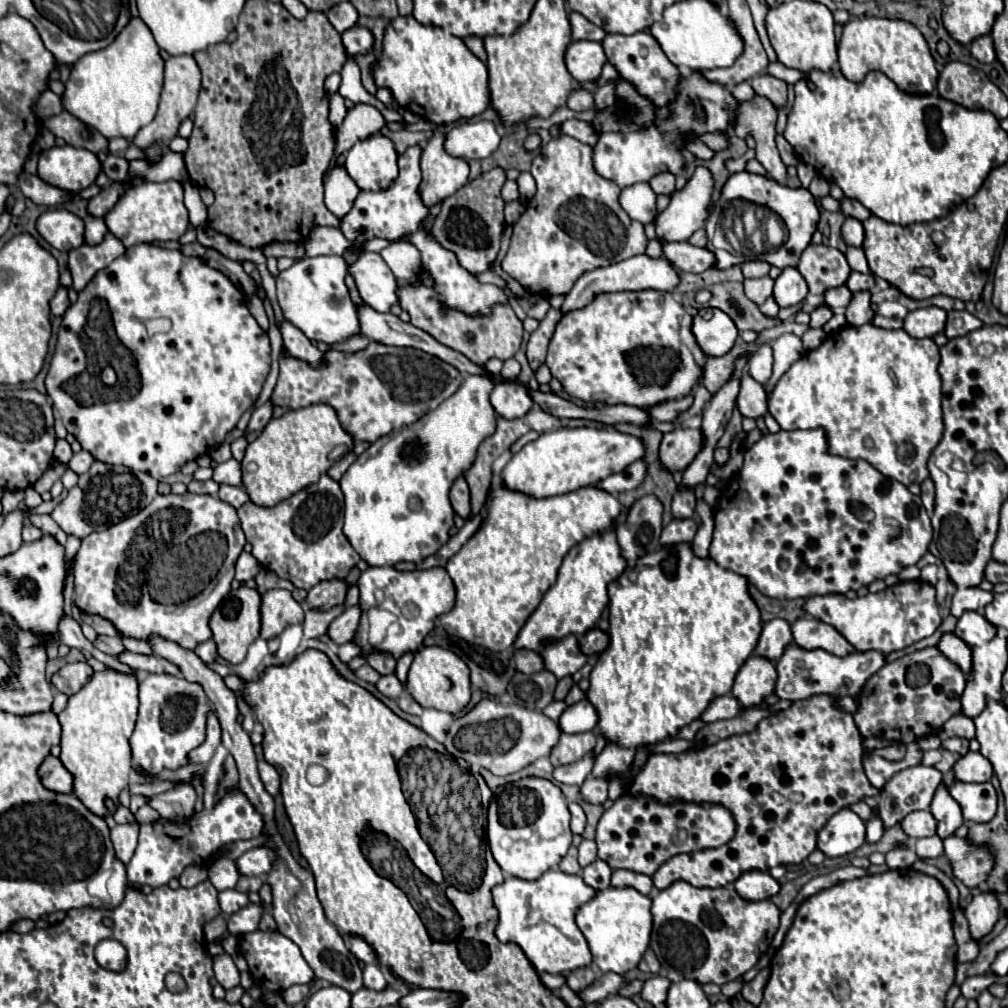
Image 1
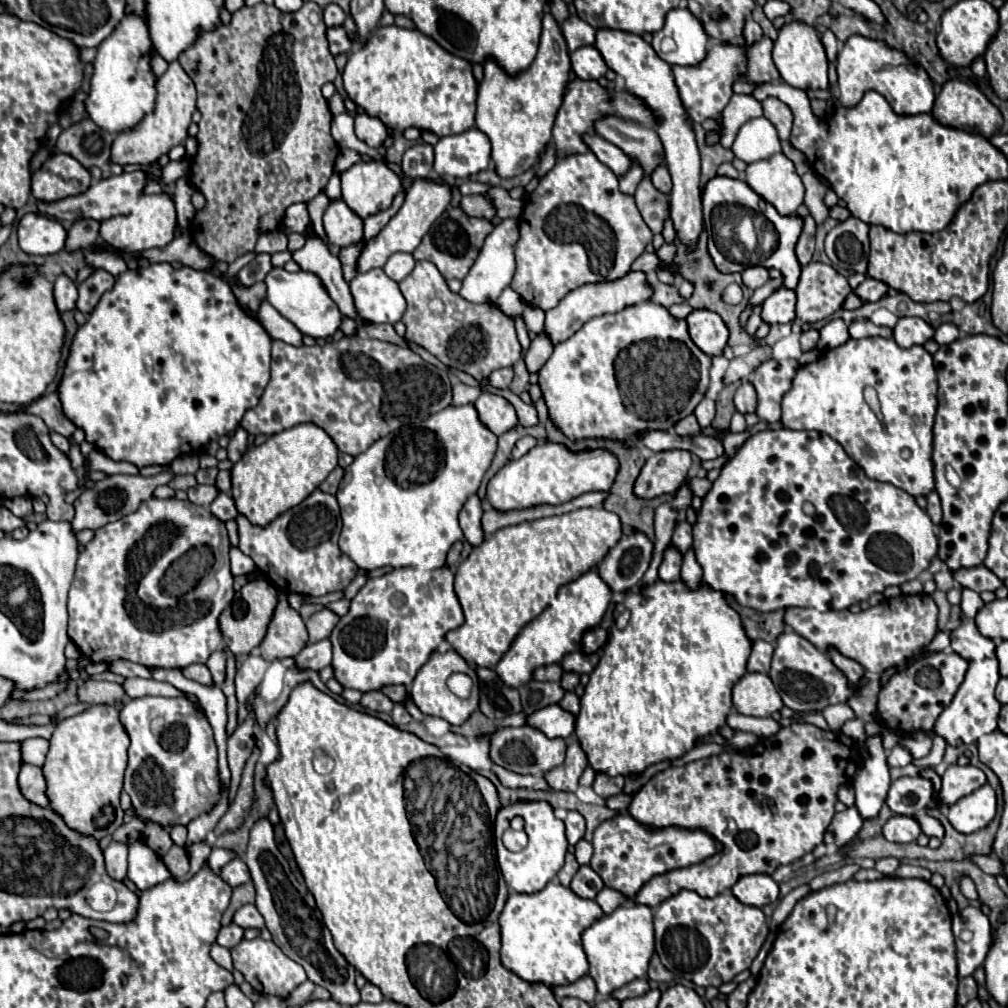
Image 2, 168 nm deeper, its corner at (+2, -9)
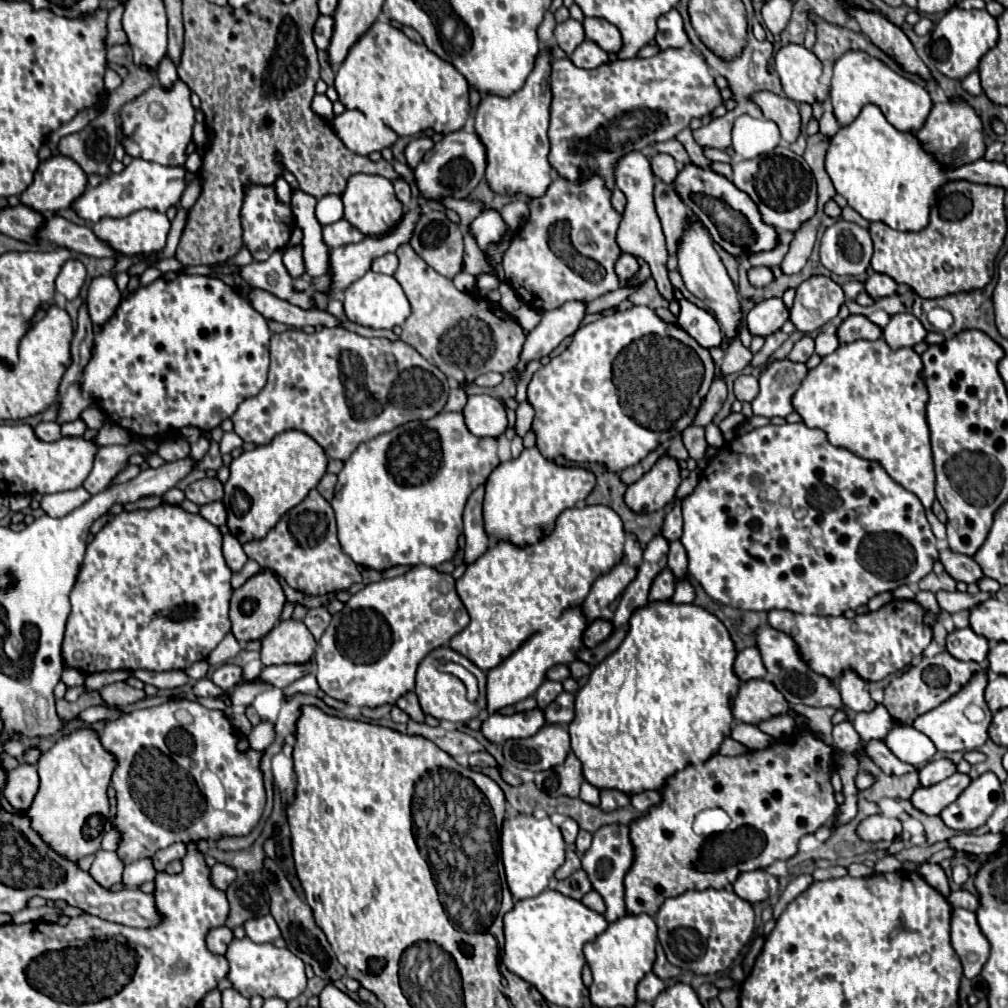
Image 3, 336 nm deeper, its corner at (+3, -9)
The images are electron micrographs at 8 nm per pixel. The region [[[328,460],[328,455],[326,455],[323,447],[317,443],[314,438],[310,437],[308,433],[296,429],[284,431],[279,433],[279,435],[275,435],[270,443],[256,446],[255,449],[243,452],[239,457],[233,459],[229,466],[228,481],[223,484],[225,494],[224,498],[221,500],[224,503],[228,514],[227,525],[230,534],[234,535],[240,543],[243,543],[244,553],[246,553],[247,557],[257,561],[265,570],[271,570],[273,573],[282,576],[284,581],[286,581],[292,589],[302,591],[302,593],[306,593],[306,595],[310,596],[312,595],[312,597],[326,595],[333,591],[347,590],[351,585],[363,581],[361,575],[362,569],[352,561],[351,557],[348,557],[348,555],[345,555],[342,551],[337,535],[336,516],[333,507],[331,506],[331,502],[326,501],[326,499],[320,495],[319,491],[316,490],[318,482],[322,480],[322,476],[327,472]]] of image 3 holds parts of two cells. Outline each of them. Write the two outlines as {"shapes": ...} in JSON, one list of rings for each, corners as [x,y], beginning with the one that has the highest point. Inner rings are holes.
{"shapes":[[[[291,429],[275,435],[274,439],[266,445],[256,446],[251,451],[243,452],[233,459],[229,466],[229,478],[224,487],[224,498],[228,518],[227,525],[230,534],[234,535],[240,543],[263,539],[270,529],[276,526],[281,517],[293,507],[296,507],[308,495],[310,490],[318,486],[328,467],[328,455],[323,447],[304,431]]],[[[316,488],[310,490],[296,507],[287,511],[266,537],[243,543],[243,549],[249,559],[257,561],[265,570],[282,576],[292,589],[312,597],[347,590],[363,581],[362,569],[342,551],[331,502],[326,501]]]]}

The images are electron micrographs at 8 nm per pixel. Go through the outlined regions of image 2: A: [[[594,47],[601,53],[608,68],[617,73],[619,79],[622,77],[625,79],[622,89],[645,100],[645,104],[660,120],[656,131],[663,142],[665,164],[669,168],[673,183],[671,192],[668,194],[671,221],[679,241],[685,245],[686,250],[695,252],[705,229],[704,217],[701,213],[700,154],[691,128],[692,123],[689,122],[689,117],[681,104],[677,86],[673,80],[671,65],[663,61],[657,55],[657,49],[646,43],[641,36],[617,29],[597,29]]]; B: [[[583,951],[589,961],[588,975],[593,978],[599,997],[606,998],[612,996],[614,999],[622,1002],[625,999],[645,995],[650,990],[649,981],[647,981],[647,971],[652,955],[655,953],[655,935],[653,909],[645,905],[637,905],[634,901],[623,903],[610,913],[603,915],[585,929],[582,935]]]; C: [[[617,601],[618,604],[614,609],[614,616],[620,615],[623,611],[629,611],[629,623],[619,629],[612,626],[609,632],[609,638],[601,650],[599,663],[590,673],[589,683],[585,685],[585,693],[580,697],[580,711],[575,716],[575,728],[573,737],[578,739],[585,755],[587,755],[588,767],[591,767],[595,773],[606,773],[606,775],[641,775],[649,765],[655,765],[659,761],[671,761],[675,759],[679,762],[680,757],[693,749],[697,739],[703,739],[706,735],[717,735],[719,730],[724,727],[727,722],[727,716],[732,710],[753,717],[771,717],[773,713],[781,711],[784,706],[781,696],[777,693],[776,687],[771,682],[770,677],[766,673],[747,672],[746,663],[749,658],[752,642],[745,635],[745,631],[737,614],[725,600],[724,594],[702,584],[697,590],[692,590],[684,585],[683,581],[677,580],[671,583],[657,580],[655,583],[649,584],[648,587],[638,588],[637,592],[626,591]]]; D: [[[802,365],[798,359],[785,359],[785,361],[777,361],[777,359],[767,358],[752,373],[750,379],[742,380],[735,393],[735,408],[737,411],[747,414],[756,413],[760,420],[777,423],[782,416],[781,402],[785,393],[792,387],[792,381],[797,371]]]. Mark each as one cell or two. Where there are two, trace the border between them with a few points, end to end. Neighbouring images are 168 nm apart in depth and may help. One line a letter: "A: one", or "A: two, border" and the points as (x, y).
A: one
B: two, border (645, 978), (637, 977), (626, 982), (617, 988), (612, 995)
C: two, border (746, 671), (731, 689), (731, 701), (734, 709)
D: two, border (750, 378), (756, 395), (755, 412)

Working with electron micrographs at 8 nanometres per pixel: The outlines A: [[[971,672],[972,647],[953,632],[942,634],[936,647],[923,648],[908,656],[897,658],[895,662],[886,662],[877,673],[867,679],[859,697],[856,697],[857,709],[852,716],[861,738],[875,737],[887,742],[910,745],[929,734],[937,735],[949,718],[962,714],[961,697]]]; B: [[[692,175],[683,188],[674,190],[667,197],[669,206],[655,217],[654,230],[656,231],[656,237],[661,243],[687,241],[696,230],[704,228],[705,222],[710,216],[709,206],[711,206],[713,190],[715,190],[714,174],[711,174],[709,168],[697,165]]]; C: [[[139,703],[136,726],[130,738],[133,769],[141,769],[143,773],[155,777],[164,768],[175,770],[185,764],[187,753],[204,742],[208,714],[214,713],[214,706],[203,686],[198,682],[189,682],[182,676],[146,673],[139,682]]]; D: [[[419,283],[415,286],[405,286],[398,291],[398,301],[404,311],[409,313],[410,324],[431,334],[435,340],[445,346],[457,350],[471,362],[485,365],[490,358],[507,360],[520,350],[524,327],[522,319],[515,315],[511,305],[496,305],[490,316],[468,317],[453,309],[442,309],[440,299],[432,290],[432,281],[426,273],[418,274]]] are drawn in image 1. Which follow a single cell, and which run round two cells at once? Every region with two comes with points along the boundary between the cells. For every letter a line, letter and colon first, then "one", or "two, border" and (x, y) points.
A: two, border (936, 646), (951, 661), (966, 678)
B: one
C: one
D: one

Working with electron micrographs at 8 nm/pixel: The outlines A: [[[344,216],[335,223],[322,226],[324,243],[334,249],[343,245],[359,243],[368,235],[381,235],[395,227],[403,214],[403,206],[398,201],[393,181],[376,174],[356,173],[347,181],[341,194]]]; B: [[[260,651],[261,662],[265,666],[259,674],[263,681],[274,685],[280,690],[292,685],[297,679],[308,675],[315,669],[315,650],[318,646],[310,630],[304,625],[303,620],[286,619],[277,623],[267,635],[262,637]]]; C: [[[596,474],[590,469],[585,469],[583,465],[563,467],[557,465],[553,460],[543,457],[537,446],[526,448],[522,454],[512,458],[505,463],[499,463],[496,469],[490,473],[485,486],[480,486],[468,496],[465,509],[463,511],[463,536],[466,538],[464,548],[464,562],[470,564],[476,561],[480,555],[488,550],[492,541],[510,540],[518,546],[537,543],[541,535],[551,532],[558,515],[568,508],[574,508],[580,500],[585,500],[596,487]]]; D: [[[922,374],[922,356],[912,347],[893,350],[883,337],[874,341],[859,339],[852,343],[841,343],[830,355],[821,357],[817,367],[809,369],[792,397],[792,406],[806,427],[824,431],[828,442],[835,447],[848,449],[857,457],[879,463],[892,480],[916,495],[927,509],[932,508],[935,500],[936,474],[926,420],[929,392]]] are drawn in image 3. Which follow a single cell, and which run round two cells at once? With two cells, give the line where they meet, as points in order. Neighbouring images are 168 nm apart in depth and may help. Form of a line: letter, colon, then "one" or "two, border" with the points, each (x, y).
A: two, border (342, 218), (345, 218), (366, 235)
B: two, border (312, 658), (303, 662), (286, 662), (265, 666)
C: two, border (485, 486), (482, 518), (484, 530), (490, 539)
D: one

